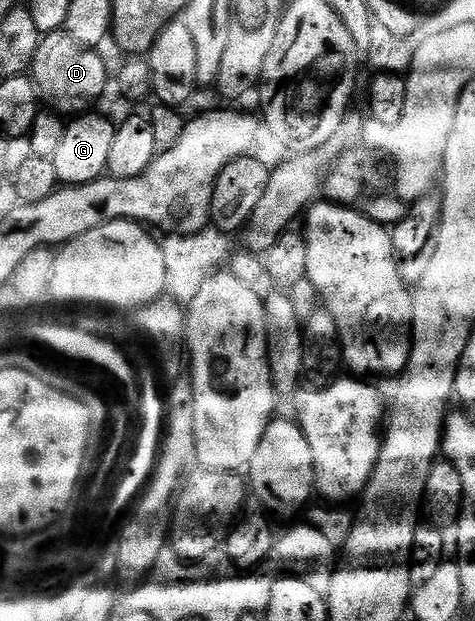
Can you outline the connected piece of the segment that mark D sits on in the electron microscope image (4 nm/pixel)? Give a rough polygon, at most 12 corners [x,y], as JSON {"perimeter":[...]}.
{"perimeter":[[66,31],[42,34],[29,66],[38,96],[83,111],[107,65]]}

